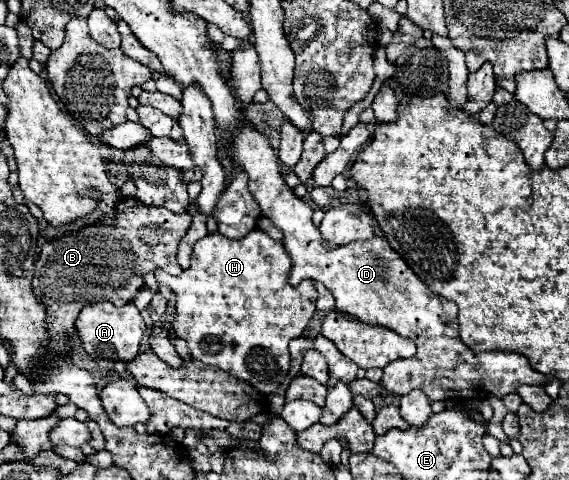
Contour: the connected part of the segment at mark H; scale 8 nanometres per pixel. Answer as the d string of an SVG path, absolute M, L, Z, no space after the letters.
M252 230L248 236L240 238L240 240L228 240L226 236L222 234L208 234L206 238L202 238L200 242L196 242L194 246L194 252L192 252L192 264L188 270L184 270L180 276L168 276L168 286L172 288L172 292L176 294L176 324L174 324L174 334L182 340L188 342L188 348L190 348L190 354L192 358L196 360L202 360L204 364L212 364L228 374L232 374L234 378L238 380L244 380L244 382L250 382L258 392L262 394L274 394L274 390L280 386L282 378L288 374L290 370L290 354L288 354L288 342L292 338L298 338L302 336L304 328L308 326L314 310L316 310L316 290L314 290L314 284L312 282L300 282L296 288L288 284L288 272L290 272L290 256L288 252L284 250L282 242L276 242L272 240L266 232L262 230Z

